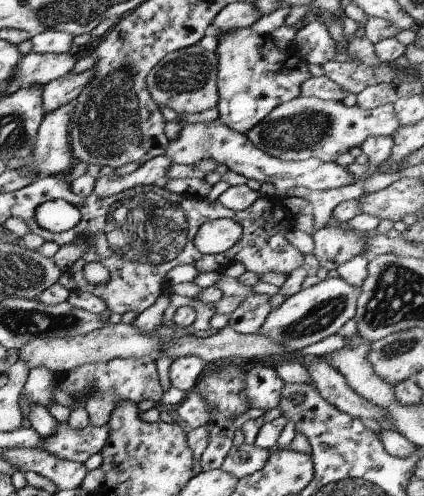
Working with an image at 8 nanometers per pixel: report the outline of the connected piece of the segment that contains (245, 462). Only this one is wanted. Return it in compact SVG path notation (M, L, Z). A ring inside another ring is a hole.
M242 443L229 449L220 468L239 480L257 472L265 464L267 457L267 449L263 450L253 443Z

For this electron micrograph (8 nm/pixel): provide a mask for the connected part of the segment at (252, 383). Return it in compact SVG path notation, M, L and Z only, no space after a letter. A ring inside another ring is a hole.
M254 363L254 367L246 371L244 381L250 408L267 411L278 406L284 382L277 376L273 365Z

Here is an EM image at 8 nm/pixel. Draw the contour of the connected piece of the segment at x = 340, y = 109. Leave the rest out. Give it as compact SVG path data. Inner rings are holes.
M297 96L271 109L269 114L252 126L245 136L253 146L282 161L302 161L309 157L320 158L322 161L334 161L338 154L348 152L351 147L360 146L368 136L389 136L399 126L391 103L363 110L355 106L343 106L341 102L331 99L326 101L317 97Z

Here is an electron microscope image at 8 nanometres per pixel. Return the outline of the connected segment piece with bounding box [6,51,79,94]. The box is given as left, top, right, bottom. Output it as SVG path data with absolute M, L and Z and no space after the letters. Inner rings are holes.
M29 52L17 63L16 74L8 84L7 94L17 89L34 85L44 85L50 80L69 73L79 56L69 53L33 53Z

